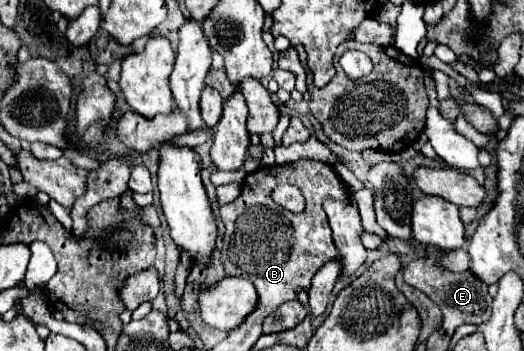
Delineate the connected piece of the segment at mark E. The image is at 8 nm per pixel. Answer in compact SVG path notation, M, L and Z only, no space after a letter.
M431 247L427 251L427 257L421 257L421 259L415 259L411 261L405 269L403 269L403 275L405 275L405 281L423 291L431 301L435 301L439 305L439 309L443 311L443 329L453 335L455 329L463 323L471 323L471 325L481 325L485 323L489 317L491 317L491 295L487 291L487 285L481 283L477 277L473 277L469 271L463 271L463 273L451 273L451 271L445 271L441 269L437 263L435 263L435 257L441 253L441 249L437 247Z

